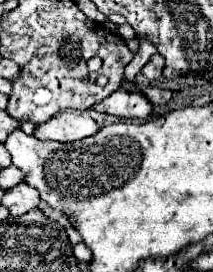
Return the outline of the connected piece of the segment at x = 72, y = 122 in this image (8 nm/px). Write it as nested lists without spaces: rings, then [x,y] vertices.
[[[59,112],[55,114],[51,120],[39,124],[33,132],[35,138],[39,140],[57,140],[57,142],[75,142],[75,140],[83,140],[87,136],[97,134],[99,126],[97,122],[83,114],[83,112]]]

